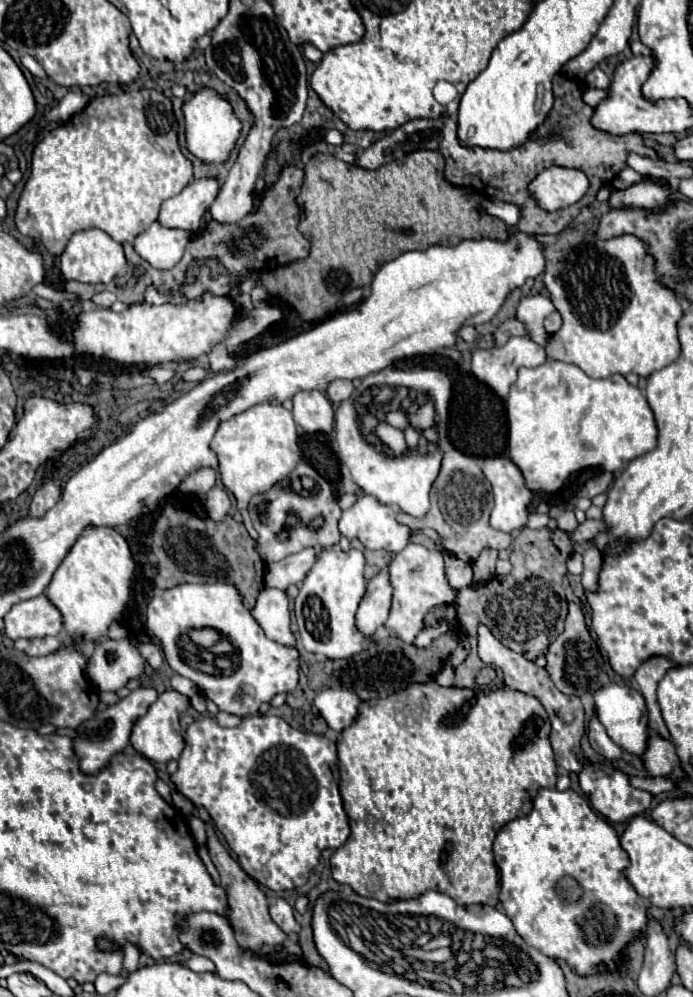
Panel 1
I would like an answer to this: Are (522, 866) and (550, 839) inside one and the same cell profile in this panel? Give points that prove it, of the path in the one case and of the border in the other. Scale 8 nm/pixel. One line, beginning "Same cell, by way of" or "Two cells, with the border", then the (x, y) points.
Same cell, by way of (538, 846)

